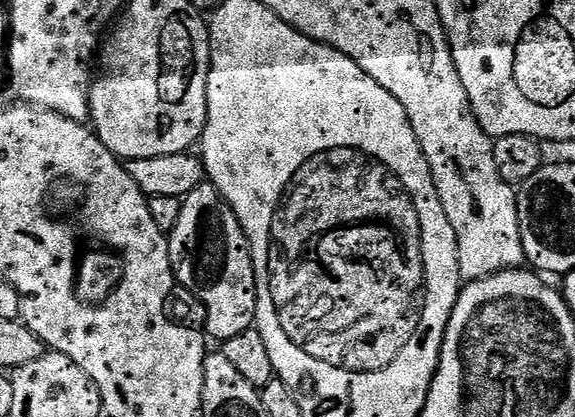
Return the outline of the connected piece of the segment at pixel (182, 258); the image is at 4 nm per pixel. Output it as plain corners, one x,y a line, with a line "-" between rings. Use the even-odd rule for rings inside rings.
209,181
184,195
182,200
181,217
177,217
177,225
169,233
176,284
207,310
205,331
212,340
222,341
252,330
257,309
253,257
233,209

